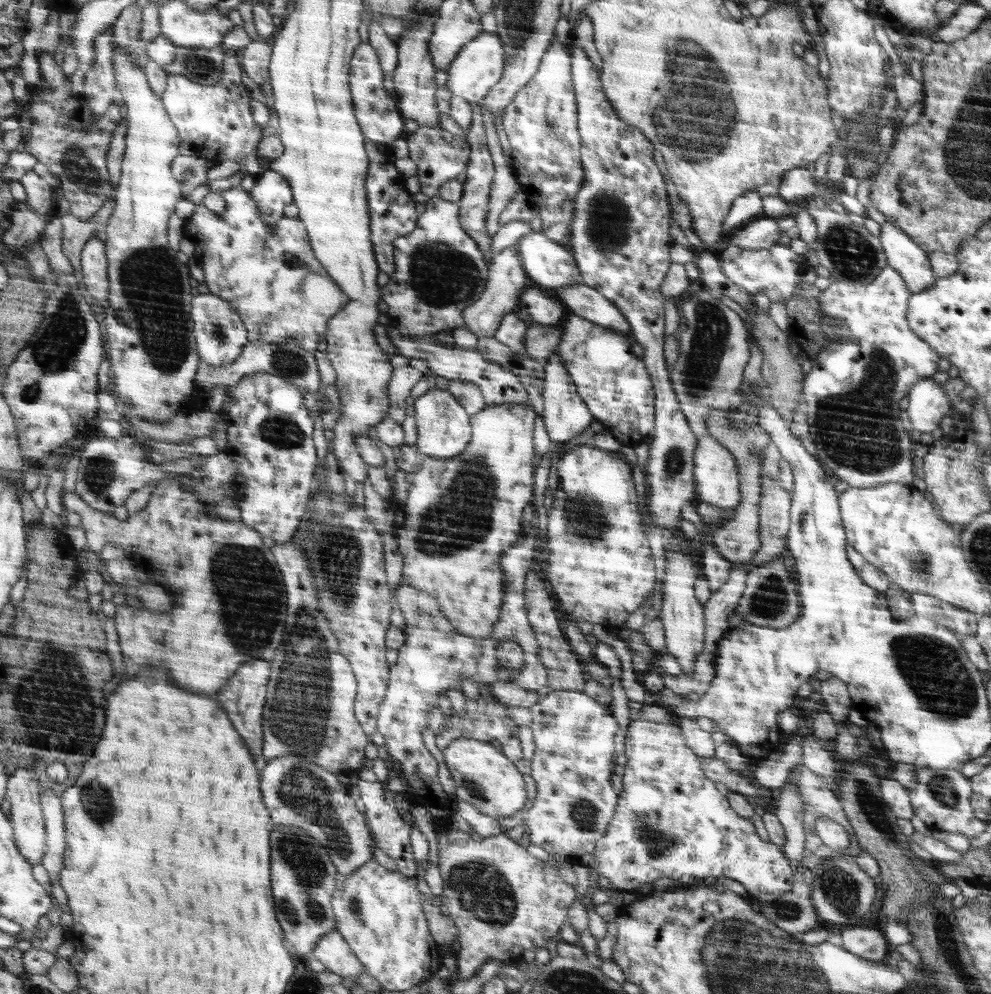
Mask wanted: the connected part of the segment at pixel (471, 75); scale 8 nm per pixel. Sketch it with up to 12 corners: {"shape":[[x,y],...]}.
{"shape":[[482,32],[446,71],[452,95],[479,103],[503,78],[496,33]]}

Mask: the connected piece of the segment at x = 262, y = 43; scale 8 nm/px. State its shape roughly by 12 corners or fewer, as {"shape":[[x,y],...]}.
{"shape":[[251,40],[242,52],[248,78],[269,82],[272,40]]}

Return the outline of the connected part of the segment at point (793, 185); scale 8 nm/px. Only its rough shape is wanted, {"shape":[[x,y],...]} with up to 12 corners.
{"shape":[[794,168],[782,179],[778,196],[791,204],[820,190],[811,168]]}

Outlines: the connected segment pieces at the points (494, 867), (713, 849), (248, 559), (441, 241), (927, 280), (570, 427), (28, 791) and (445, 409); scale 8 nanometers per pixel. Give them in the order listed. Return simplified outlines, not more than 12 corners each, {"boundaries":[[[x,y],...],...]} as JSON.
{"boundaries":[[[504,833],[438,842],[455,977],[560,932],[573,886]],[[631,720],[620,808],[593,868],[792,890],[680,728]],[[173,476],[126,521],[64,492],[87,550],[175,596],[116,605],[144,666],[216,694],[275,658],[286,581],[262,534]],[[426,202],[393,246],[387,317],[404,336],[466,328],[490,278],[459,203]],[[885,223],[878,238],[887,266],[902,274],[911,293],[938,278],[930,254]],[[564,361],[544,367],[543,421],[550,443],[566,443],[592,422]],[[16,769],[5,796],[16,849],[28,864],[44,857],[38,775]],[[448,390],[414,401],[417,447],[451,459],[471,442],[471,417]]]}

